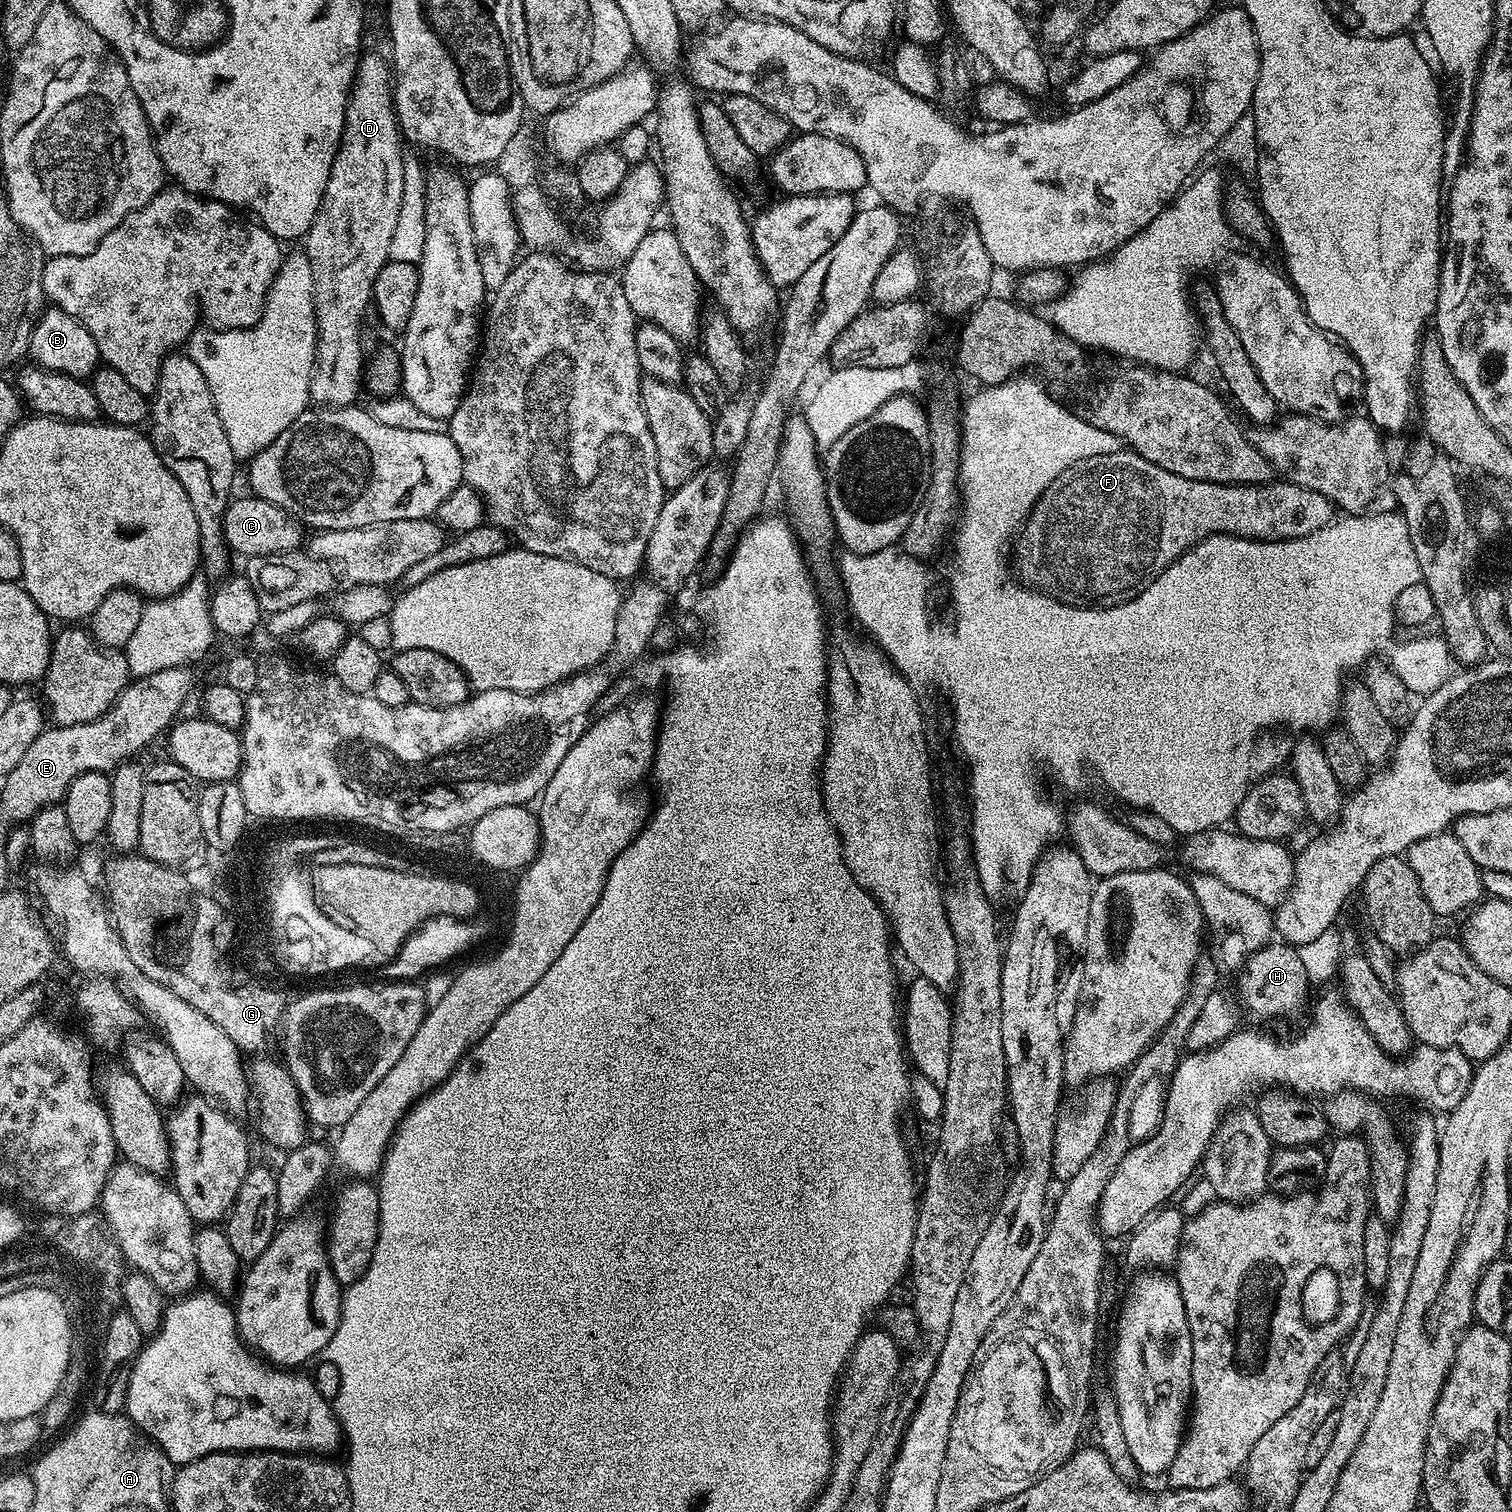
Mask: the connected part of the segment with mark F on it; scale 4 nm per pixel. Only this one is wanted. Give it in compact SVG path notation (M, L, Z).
M1131 450L1098 454L1058 474L1040 495L1015 537L1014 568L1029 588L1045 592L1064 604L1111 606L1139 596L1179 556L1207 536L1227 534L1247 536L1249 540L1293 540L1314 534L1314 530L1322 530L1332 523L1334 505L1318 494L1318 490L1291 482L1276 483L1215 484L1187 480Z

